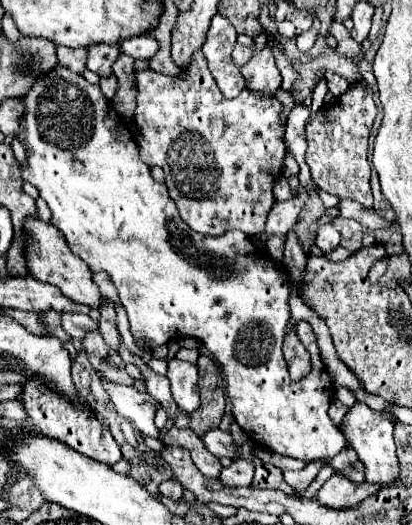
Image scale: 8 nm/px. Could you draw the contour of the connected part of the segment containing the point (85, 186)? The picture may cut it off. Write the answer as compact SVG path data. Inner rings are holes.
M57 65L55 71L41 75L37 83L33 83L23 103L25 113L17 139L27 147L27 163L21 167L21 177L39 189L39 197L51 209L51 225L65 235L71 251L81 257L93 273L105 271L111 277L127 311L135 341L147 341L145 351L149 351L157 345L165 345L177 331L181 337L195 337L205 343L211 357L223 367L233 417L255 445L301 461L315 461L339 453L347 443L327 413L333 383L321 363L315 335L299 335L301 343L311 353L311 373L297 383L291 381L287 373L281 339L291 313L287 305L289 287L285 283L289 277L281 273L281 265L255 247L249 235L241 231L227 231L219 237L191 233L179 217L175 203L169 199L167 187L153 181L151 169L139 159L139 147L133 135L123 123L123 117L101 93L99 85L91 85L83 75Z

